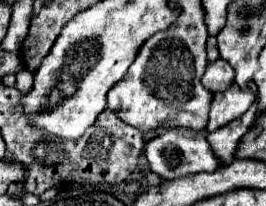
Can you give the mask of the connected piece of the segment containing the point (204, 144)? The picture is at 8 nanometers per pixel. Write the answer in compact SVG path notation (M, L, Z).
M170 128L168 132L152 138L144 146L144 154L150 162L152 172L156 172L162 180L174 180L174 178L182 178L194 172L214 172L224 166L212 152L204 134L190 134L186 128Z

